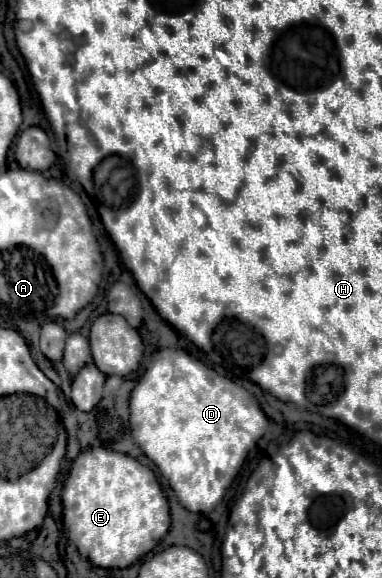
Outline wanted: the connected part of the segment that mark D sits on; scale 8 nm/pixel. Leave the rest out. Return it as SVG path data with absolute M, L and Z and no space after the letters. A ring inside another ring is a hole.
M165 348L165 350L161 350L161 352L155 354L153 364L147 368L147 372L141 376L141 380L137 382L137 386L135 386L133 392L131 392L129 412L131 412L131 436L133 436L133 440L141 446L141 450L145 452L145 456L159 468L161 476L169 482L169 486L171 486L173 492L177 494L181 506L185 506L185 508L191 510L191 512L201 512L201 514L209 514L209 512L221 502L225 490L231 486L233 478L237 476L239 468L243 466L243 462L245 462L249 450L251 450L251 448L257 444L257 440L265 434L267 424L269 424L269 420L267 420L267 416L263 414L263 410L259 408L259 402L255 400L255 396L249 394L243 386L235 384L235 382L229 380L229 378L219 376L213 368L209 368L209 366L205 366L203 362L191 358L187 352L179 352L179 350L173 350L173 348Z

